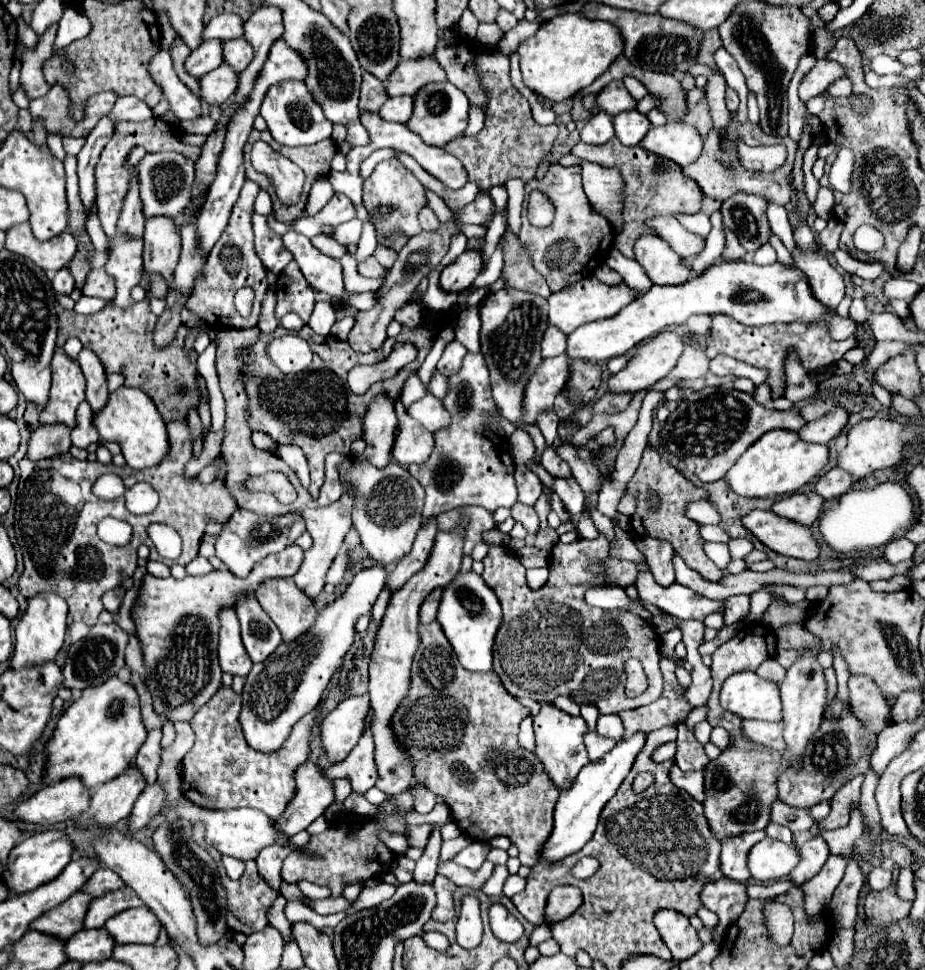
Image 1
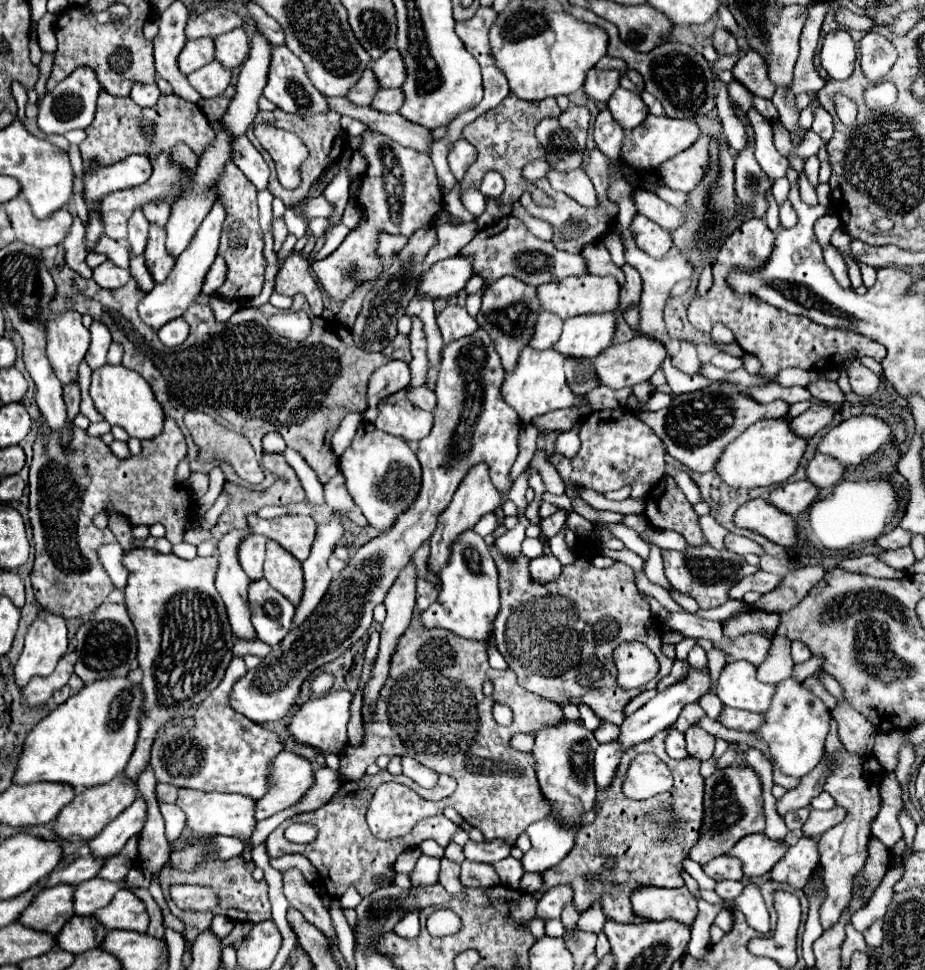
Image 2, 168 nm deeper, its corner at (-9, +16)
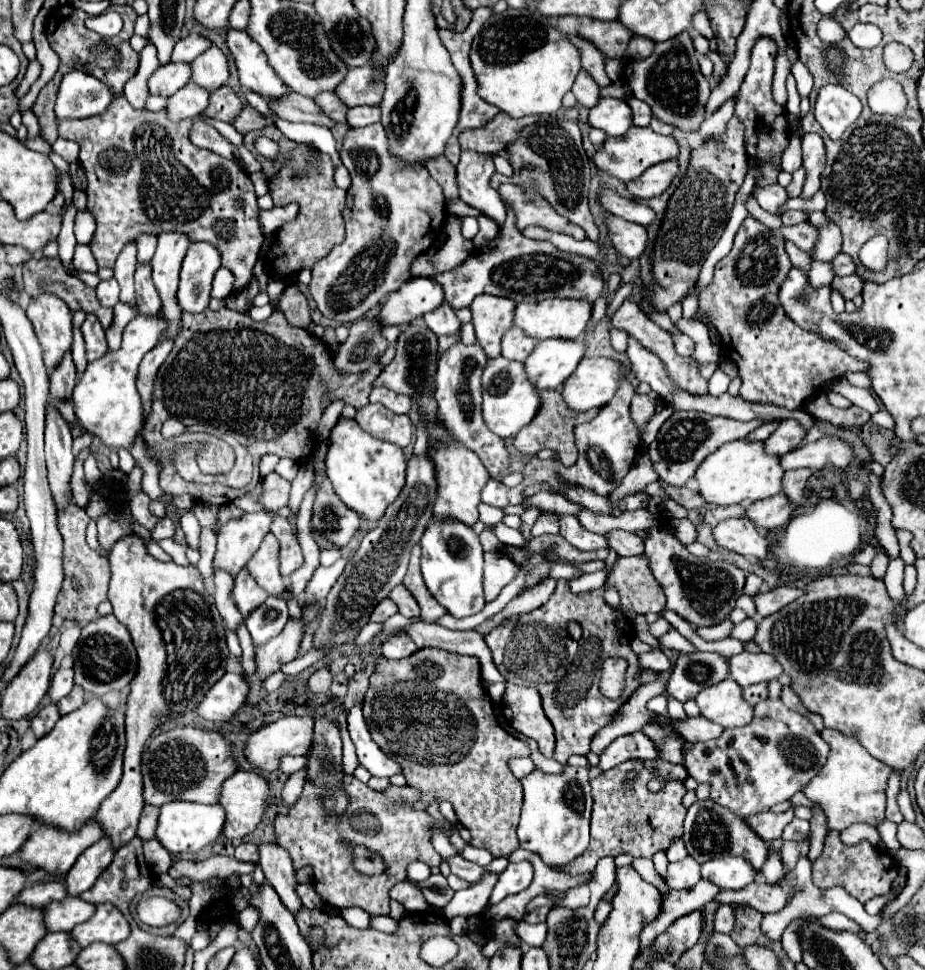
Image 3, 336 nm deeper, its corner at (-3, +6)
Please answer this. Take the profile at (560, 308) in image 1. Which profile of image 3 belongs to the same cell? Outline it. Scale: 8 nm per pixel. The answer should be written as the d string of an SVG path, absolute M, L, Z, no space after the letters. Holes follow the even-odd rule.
M550 298L542 302L520 302L514 310L514 324L522 328L522 332L534 340L578 340L582 338L586 324L592 314L592 304L586 300L566 300L566 298Z

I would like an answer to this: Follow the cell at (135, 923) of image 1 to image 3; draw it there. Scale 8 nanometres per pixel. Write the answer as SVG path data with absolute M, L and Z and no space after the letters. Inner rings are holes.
M98 904L94 916L88 922L72 928L72 936L82 948L94 942L106 942L110 946L116 946L130 936L130 926L120 910L110 904Z

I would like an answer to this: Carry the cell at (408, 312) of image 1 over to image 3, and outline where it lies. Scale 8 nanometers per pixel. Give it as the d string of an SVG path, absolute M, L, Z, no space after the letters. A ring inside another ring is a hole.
M368 404L356 412L356 422L378 440L406 448L412 442L412 422L406 414L394 414L378 404Z

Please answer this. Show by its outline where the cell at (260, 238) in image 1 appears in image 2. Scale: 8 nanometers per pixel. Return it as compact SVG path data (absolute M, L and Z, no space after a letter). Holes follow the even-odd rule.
M240 136L232 146L234 146L234 164L246 174L246 178L258 190L266 190L270 172L268 172L268 164L264 162L262 154L250 144L246 136Z

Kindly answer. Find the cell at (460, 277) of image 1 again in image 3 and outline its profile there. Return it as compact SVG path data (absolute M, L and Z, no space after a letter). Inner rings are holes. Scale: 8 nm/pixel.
M410 278L410 282L404 282L398 290L388 294L378 310L378 318L382 326L408 324L442 302L442 288L434 278Z

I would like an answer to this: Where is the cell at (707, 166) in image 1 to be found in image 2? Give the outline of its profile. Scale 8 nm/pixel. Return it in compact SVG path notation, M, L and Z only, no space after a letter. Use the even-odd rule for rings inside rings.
M712 136L696 140L692 148L680 152L680 156L674 156L672 160L658 166L658 172L662 174L662 180L668 188L692 192L702 182L702 178L706 178L710 166L710 154L708 154L710 140Z

